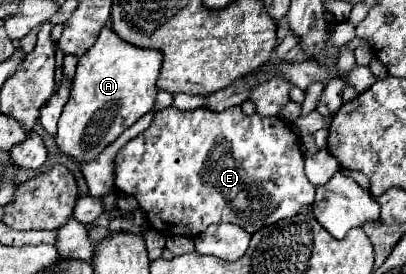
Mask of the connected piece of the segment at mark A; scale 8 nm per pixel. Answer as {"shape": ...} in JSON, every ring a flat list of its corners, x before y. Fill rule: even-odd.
{"shape":[[105,26,95,44,77,62,71,98,59,118,59,150,77,162,97,158,105,146,109,146,123,130,127,130,155,106,161,64,161,50,137,48,117,38,117,34]]}

